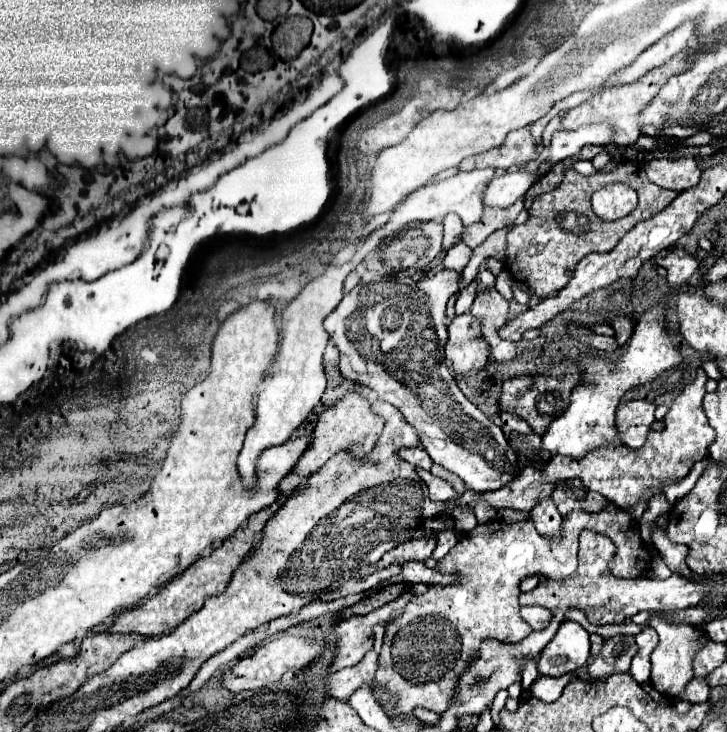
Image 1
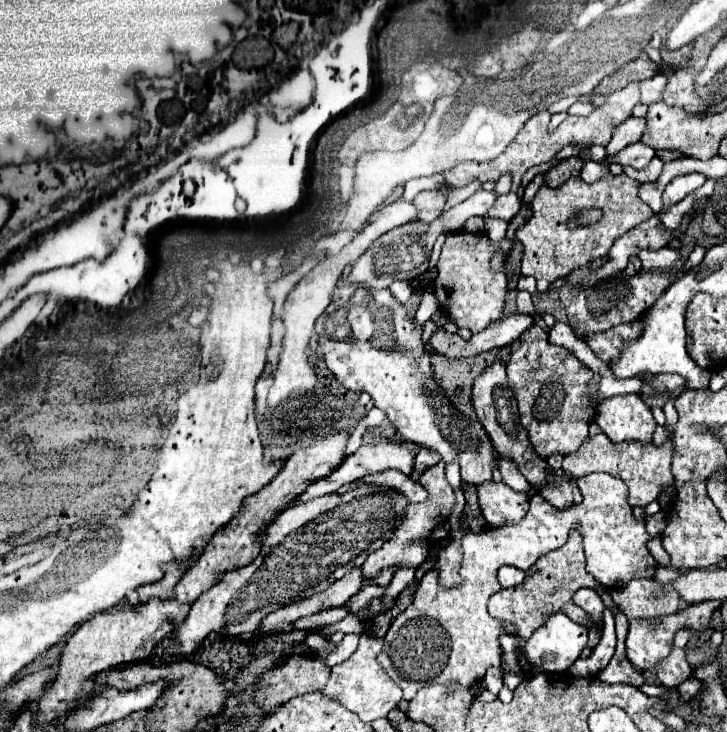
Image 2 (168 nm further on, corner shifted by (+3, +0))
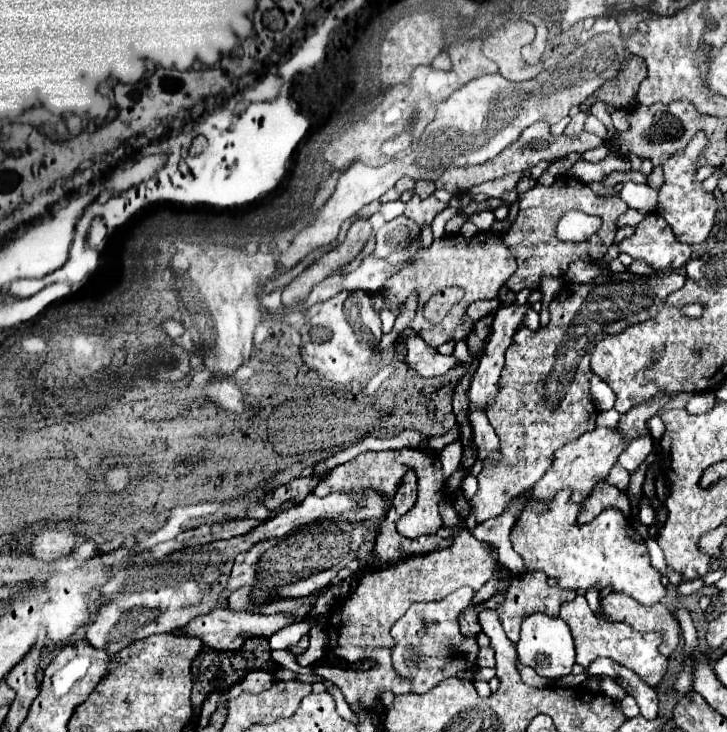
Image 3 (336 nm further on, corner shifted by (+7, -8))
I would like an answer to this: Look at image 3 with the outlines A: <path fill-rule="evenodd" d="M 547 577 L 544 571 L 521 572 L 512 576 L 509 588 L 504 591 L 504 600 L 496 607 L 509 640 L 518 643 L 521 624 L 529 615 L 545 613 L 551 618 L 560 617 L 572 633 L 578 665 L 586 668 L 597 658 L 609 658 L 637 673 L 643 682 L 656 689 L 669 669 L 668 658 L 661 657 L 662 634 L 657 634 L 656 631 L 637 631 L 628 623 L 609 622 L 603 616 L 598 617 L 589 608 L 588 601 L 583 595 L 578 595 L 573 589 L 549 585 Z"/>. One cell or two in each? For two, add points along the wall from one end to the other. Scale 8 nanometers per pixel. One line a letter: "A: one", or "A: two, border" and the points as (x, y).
A: two, border (577, 595), (560, 606), (559, 616)

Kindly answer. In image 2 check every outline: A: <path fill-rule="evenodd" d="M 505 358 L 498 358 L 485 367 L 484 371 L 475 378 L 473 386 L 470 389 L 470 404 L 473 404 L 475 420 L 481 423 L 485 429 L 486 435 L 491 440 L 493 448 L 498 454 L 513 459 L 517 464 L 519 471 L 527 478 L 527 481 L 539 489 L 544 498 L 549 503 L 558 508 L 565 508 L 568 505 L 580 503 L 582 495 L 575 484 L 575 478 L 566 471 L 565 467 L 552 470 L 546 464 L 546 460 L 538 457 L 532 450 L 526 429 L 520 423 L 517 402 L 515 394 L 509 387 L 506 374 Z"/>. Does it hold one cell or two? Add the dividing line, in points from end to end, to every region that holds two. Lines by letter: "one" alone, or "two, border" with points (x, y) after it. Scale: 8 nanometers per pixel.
A: one

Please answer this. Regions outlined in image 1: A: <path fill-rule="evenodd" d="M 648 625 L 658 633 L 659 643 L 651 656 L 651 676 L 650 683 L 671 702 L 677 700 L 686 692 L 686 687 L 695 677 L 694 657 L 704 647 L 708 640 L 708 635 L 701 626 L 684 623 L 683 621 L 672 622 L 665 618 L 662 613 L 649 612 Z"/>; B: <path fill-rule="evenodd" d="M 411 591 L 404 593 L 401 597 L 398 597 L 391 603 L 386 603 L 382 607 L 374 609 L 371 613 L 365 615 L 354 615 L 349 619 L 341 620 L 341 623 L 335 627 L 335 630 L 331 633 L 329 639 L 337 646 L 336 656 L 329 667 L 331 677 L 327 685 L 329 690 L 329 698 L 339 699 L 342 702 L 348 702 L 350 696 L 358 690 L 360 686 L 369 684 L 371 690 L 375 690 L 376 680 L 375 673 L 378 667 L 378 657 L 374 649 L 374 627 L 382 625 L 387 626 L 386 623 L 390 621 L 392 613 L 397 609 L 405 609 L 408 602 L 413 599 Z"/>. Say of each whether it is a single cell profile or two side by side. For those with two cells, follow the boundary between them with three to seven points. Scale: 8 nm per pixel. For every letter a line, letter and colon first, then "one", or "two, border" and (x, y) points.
A: one
B: two, border (373, 650), (370, 650), (351, 666), (345, 666), (331, 674)

